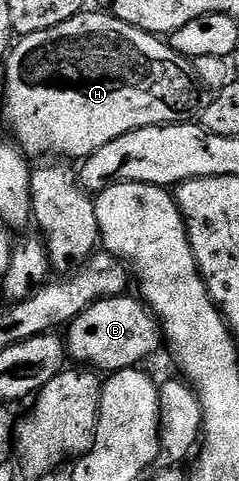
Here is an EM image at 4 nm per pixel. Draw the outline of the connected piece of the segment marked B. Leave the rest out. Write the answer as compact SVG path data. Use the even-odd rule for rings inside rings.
M121 296L103 298L86 308L66 327L66 354L73 363L83 364L96 372L131 370L144 364L144 361L162 346L162 327L155 314L144 305L139 297Z

